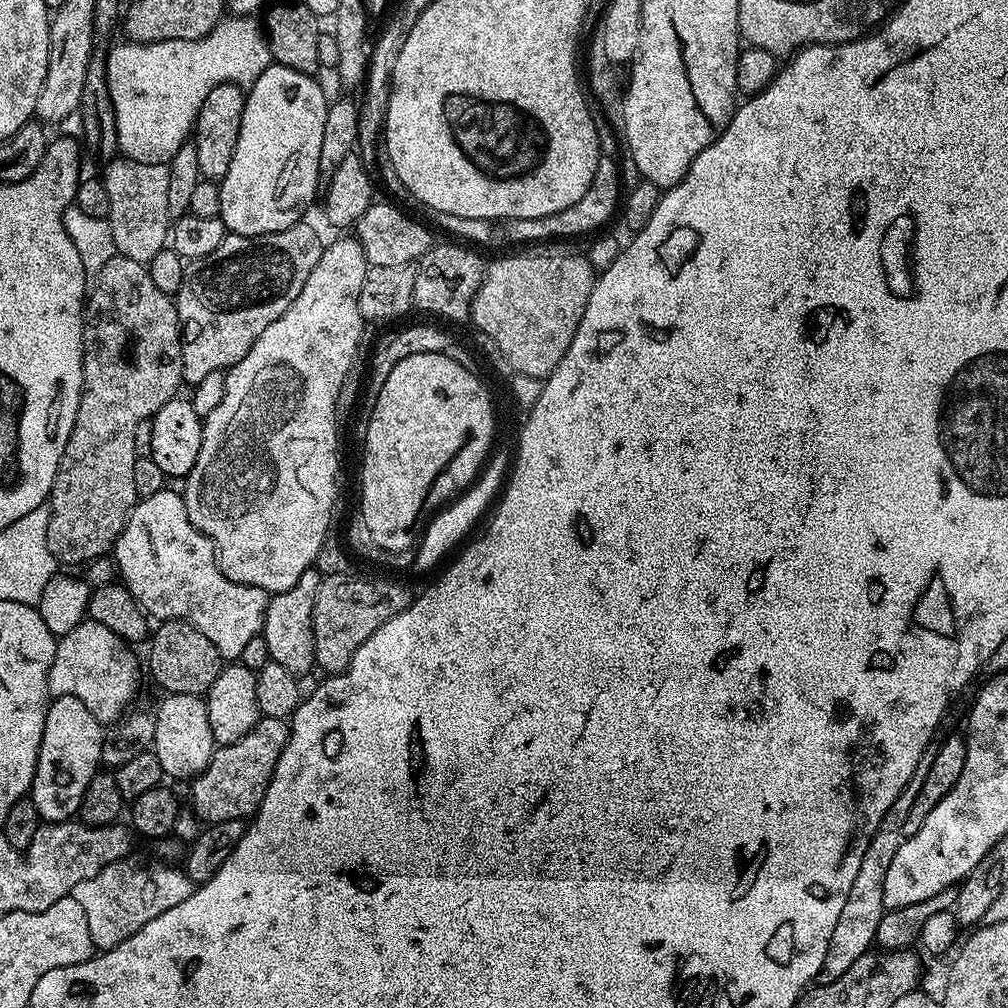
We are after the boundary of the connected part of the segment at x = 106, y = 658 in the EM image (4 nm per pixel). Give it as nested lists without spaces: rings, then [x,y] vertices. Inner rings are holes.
[[[85,618],[81,624],[74,626],[74,630],[70,630],[56,641],[54,662],[48,671],[49,693],[53,697],[73,696],[78,698],[78,702],[82,702],[86,706],[86,710],[90,710],[90,714],[94,714],[94,718],[98,718],[105,726],[120,720],[129,707],[127,704],[136,696],[136,687],[140,684],[140,668],[142,672],[141,661],[139,664],[135,654],[128,648],[131,647],[110,630],[106,630],[106,626]]]

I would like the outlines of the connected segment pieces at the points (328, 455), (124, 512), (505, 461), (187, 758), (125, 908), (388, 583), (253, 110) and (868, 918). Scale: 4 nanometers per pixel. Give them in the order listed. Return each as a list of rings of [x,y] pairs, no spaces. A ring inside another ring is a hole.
[[[354,238],[336,240],[329,243],[324,249],[322,258],[318,258],[318,266],[310,270],[310,278],[306,278],[306,286],[302,286],[302,294],[294,298],[294,302],[250,346],[241,360],[226,372],[226,394],[222,394],[222,402],[210,415],[203,417],[204,437],[202,450],[198,450],[198,462],[188,471],[184,480],[183,498],[192,525],[203,534],[212,539],[216,547],[216,560],[220,564],[222,574],[239,584],[254,586],[266,590],[269,594],[285,592],[302,578],[306,569],[313,567],[316,562],[318,550],[322,550],[322,542],[330,535],[328,528],[332,524],[332,511],[336,508],[336,475],[340,472],[340,452],[336,449],[336,399],[338,390],[342,390],[342,382],[347,372],[353,371],[356,360],[356,347],[360,344],[360,335],[366,329],[366,321],[360,316],[358,298],[362,294],[362,282],[369,270],[369,262],[364,256],[362,246]]]
[[[119,254],[110,258],[98,271],[86,292],[84,306],[84,385],[80,388],[78,414],[74,418],[74,426],[70,430],[66,450],[62,454],[56,477],[52,483],[52,495],[50,497],[52,517],[46,530],[46,542],[50,546],[50,554],[54,554],[54,558],[61,565],[80,564],[80,566],[84,566],[99,556],[108,556],[115,549],[116,540],[120,537],[121,530],[126,526],[128,515],[131,514],[132,507],[138,499],[134,490],[134,462],[137,457],[134,450],[134,429],[138,427],[138,422],[151,420],[159,408],[166,406],[166,402],[177,399],[179,392],[176,391],[182,388],[184,384],[181,339],[182,329],[173,297],[167,296],[162,290],[158,290],[158,286],[154,286],[154,278],[150,278],[147,267],[134,262],[134,258],[126,258]]]
[[[495,449],[486,467],[481,471],[477,480],[465,489],[456,499],[439,509],[433,517],[425,525],[425,529],[419,539],[416,556],[414,558],[415,568],[422,572],[434,567],[448,552],[448,550],[456,545],[473,526],[474,522],[481,516],[490,500],[499,493],[503,485],[508,465],[510,462],[510,454],[504,450]]]
[[[168,694],[154,708],[156,725],[151,744],[151,751],[156,753],[158,766],[162,766],[165,777],[173,776],[176,780],[191,781],[206,770],[213,752],[218,745],[210,730],[208,705],[194,694]]]
[[[136,855],[123,856],[118,862],[94,874],[94,878],[86,878],[86,882],[78,882],[78,886],[74,886],[71,896],[78,906],[82,906],[82,914],[86,914],[93,949],[107,950],[112,947],[112,928],[120,938],[134,934],[146,926],[150,918],[158,918],[158,914],[166,914],[166,910],[178,906],[178,902],[186,902],[194,891],[192,879],[179,867],[171,868],[168,864],[143,860]]]
[[[334,574],[321,579],[318,586],[318,594],[314,594],[314,614],[312,615],[312,629],[314,630],[314,650],[316,651],[317,669],[321,668],[324,674],[335,674],[344,671],[348,663],[354,658],[358,646],[378,630],[394,614],[406,610],[406,606],[412,603],[413,593],[408,593],[404,584],[395,584],[392,580],[367,580],[364,576],[352,576],[353,574]]]
[[[273,62],[247,89],[242,110],[242,126],[238,130],[238,146],[234,146],[234,158],[230,158],[230,170],[226,170],[223,180],[219,181],[220,197],[222,198],[219,217],[224,221],[225,229],[231,235],[265,236],[286,230],[290,226],[301,223],[305,219],[304,211],[311,206],[315,196],[317,199],[318,189],[321,187],[318,158],[322,154],[322,129],[326,127],[326,114],[330,103],[329,97],[324,97],[324,88],[318,81],[316,76],[307,76],[298,70],[290,70],[286,66]]]
[[[932,752],[922,754],[914,774],[908,785],[894,798],[894,806],[886,810],[882,822],[878,822],[878,830],[870,838],[870,846],[866,846],[866,854],[862,854],[862,866],[858,866],[858,878],[854,878],[854,886],[850,886],[850,898],[846,898],[846,906],[842,906],[842,918],[838,918],[838,926],[834,926],[834,934],[830,938],[830,946],[826,954],[824,968],[818,977],[819,983],[834,982],[834,978],[842,978],[862,954],[872,947],[878,930],[878,922],[882,922],[886,911],[884,906],[884,887],[886,886],[886,870],[890,870],[890,862],[894,862],[894,854],[898,854],[900,843],[905,840],[904,823],[906,814],[910,814],[910,806],[914,806],[914,798],[918,790],[922,790],[922,778],[930,770]]]

